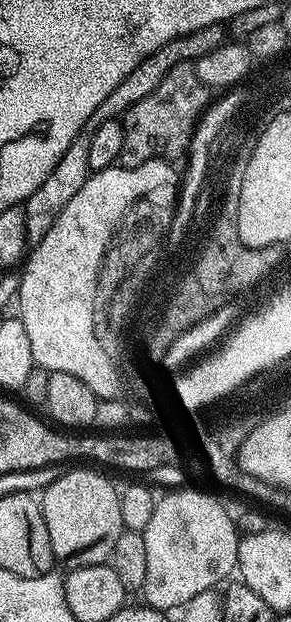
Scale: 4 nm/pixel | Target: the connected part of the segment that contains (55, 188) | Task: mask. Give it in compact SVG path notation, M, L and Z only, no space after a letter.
M223 24L211 25L166 43L158 51L154 51L154 55L150 55L145 61L138 63L138 67L134 67L134 71L130 71L130 75L126 75L126 79L122 79L122 83L118 83L118 87L114 87L114 91L110 91L110 95L106 95L106 99L102 99L102 103L98 103L94 115L90 115L90 119L86 119L84 132L68 148L68 153L62 155L62 159L56 164L54 171L50 171L50 175L42 183L42 187L38 187L38 191L34 191L29 195L28 200L23 202L22 208L29 234L43 235L46 231L50 231L53 219L62 211L62 207L66 207L66 203L70 203L70 199L74 199L74 195L78 195L82 183L86 183L86 179L93 172L90 167L90 139L94 135L94 131L98 131L98 127L102 127L102 123L110 123L123 118L128 109L134 107L134 103L142 103L142 99L146 99L146 95L150 95L150 91L154 91L154 87L158 87L158 83L162 83L162 79L166 79L166 75L170 71L174 71L174 67L196 62L199 57L214 51L223 44L225 39L225 26Z

